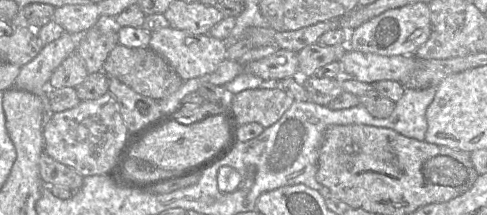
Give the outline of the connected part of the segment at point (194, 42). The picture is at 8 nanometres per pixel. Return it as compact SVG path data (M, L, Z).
M172 27L152 32L149 48L165 58L183 81L211 73L227 59L226 42L210 36L209 33L193 34Z

